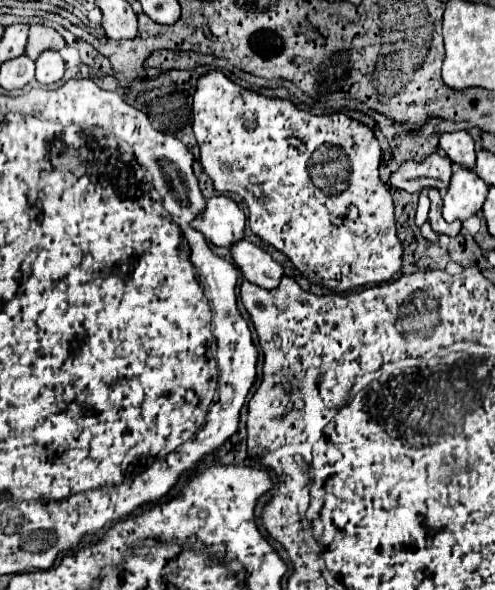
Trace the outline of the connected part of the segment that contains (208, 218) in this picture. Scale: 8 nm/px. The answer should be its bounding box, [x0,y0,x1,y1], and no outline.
[193,196,245,248]

